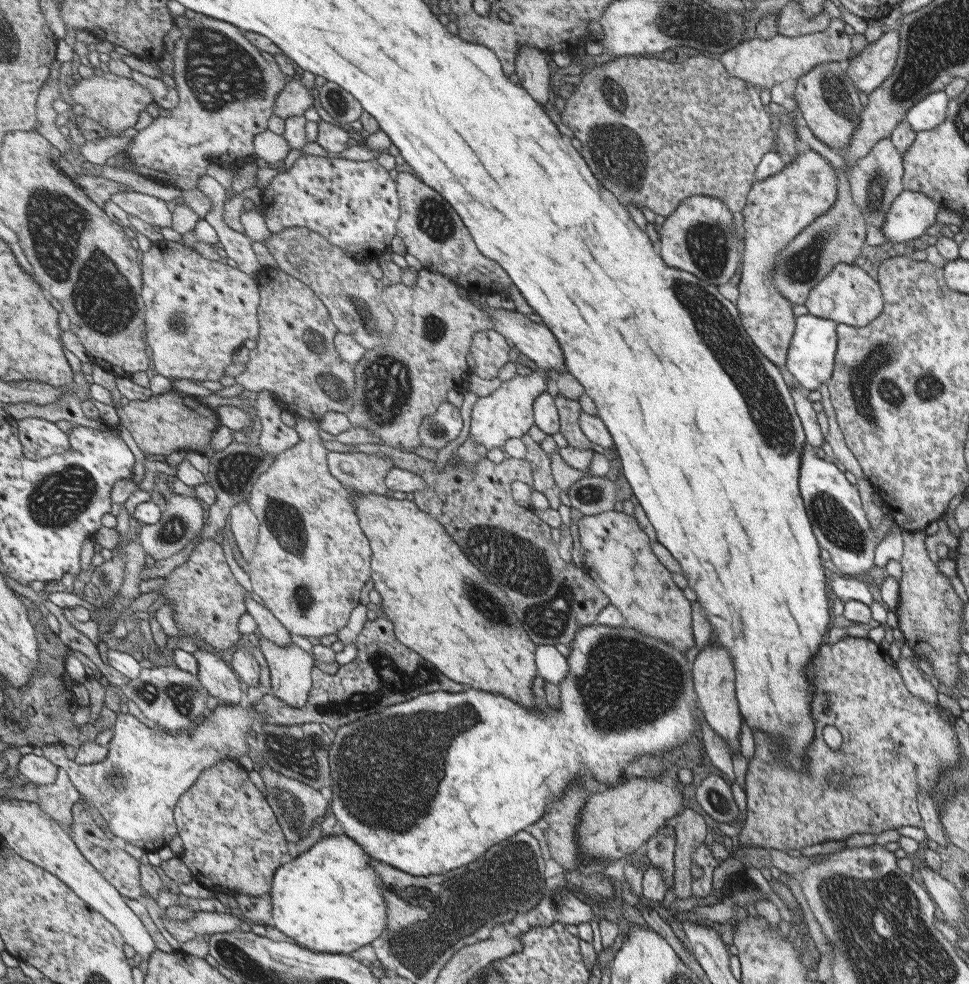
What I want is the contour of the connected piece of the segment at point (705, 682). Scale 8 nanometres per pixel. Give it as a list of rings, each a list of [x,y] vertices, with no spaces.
[[[710,642],[695,656],[691,671],[697,706],[702,711],[707,726],[729,746],[731,752],[737,752],[739,750],[738,736],[739,728],[741,728],[741,718],[739,718],[739,708],[737,708],[734,694],[735,674],[733,674],[733,664],[731,664],[731,658],[729,658],[727,650],[723,650],[717,644]]]

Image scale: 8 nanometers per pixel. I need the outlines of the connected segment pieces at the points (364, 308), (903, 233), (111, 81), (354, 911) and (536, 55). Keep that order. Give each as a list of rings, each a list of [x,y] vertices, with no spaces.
[[[293,228],[273,233],[264,244],[277,261],[278,268],[301,279],[316,291],[328,307],[333,322],[337,323],[339,332],[353,336],[359,346],[366,350],[387,342],[392,336],[395,318],[381,300],[377,280],[369,274],[363,262],[349,256],[343,248],[331,244],[319,232],[309,229]]]
[[[902,190],[891,201],[881,226],[888,244],[910,242],[925,237],[925,230],[933,225],[940,206],[927,195],[917,191]]]
[[[110,71],[95,74],[92,78],[81,78],[80,82],[75,82],[69,88],[69,93],[75,105],[83,107],[82,115],[101,124],[107,132],[111,132],[112,137],[118,137],[121,132],[133,129],[139,122],[139,114],[145,111],[148,104],[155,102],[148,88],[131,78],[123,78]]]
[[[343,833],[334,837],[325,836],[309,851],[281,865],[273,877],[273,887],[269,894],[273,902],[273,919],[269,925],[313,952],[349,955],[359,946],[370,944],[371,940],[376,939],[375,936],[378,938],[383,934],[383,926],[387,926],[388,907],[383,906],[385,900],[375,886],[381,878],[373,874],[369,859],[371,856]]]
[[[521,46],[514,62],[514,74],[519,79],[518,86],[541,105],[545,105],[549,97],[546,57],[547,53],[540,49]]]

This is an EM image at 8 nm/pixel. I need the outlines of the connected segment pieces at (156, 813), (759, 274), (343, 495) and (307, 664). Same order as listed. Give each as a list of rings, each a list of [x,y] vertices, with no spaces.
[[[237,705],[219,706],[208,713],[204,720],[194,725],[190,731],[180,733],[170,732],[161,727],[151,729],[129,713],[118,713],[112,729],[113,736],[107,745],[109,752],[103,762],[79,764],[76,760],[67,758],[64,747],[59,743],[43,744],[40,749],[47,760],[51,760],[55,766],[69,772],[73,786],[79,789],[83,799],[90,801],[99,811],[115,840],[145,851],[159,852],[159,849],[171,842],[171,838],[175,835],[179,836],[175,815],[175,805],[179,797],[197,784],[197,779],[205,769],[213,767],[219,761],[237,760],[240,756],[248,756],[247,736],[250,734],[251,738],[257,738],[260,727],[267,723],[269,723],[269,716],[261,713],[257,706],[247,708]]]
[[[805,150],[787,163],[773,176],[753,183],[741,213],[743,248],[741,275],[737,282],[738,297],[735,306],[741,326],[753,344],[773,365],[785,366],[789,341],[796,328],[793,304],[785,299],[773,284],[773,269],[783,247],[807,228],[821,214],[826,213],[835,200],[837,176],[831,163],[813,150]]]
[[[295,416],[297,419],[295,426],[293,427],[298,434],[298,440],[295,446],[283,450],[281,454],[277,456],[271,462],[271,466],[265,473],[259,476],[257,483],[253,485],[253,491],[251,491],[251,497],[247,500],[247,503],[259,518],[259,542],[257,542],[257,548],[255,548],[254,556],[252,556],[248,563],[248,576],[250,583],[252,584],[252,593],[257,596],[267,609],[270,610],[280,623],[282,623],[290,634],[301,636],[306,638],[311,637],[323,637],[327,635],[338,634],[345,626],[348,626],[349,620],[353,614],[353,609],[357,607],[359,603],[359,590],[361,586],[365,584],[365,580],[369,578],[369,546],[367,546],[367,539],[360,529],[357,509],[355,503],[353,503],[353,496],[349,492],[348,487],[343,486],[331,472],[329,472],[329,464],[327,464],[327,448],[323,446],[323,440],[319,436],[319,428],[321,429],[319,418],[312,416]]]
[[[264,637],[256,638],[256,642],[270,669],[270,694],[292,708],[299,709],[305,706],[309,699],[309,692],[313,689],[314,655],[305,652],[295,644],[289,644],[287,648],[277,646],[277,644],[266,640]]]

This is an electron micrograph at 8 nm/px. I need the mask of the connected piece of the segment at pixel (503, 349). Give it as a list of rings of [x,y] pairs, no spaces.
[[[493,329],[473,333],[469,343],[471,374],[485,380],[497,376],[497,371],[508,362],[509,350],[505,338]]]

